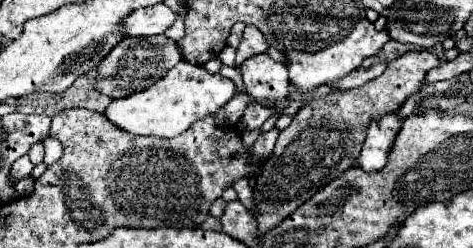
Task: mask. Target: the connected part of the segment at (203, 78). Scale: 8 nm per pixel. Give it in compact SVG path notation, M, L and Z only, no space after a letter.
M180 61L174 69L166 73L160 81L150 85L144 91L132 93L122 99L114 99L104 115L114 125L120 127L132 135L156 135L156 137L178 137L182 135L194 121L216 113L220 107L224 107L232 95L236 85L222 77L220 73L210 75L200 65L192 65L188 61Z

